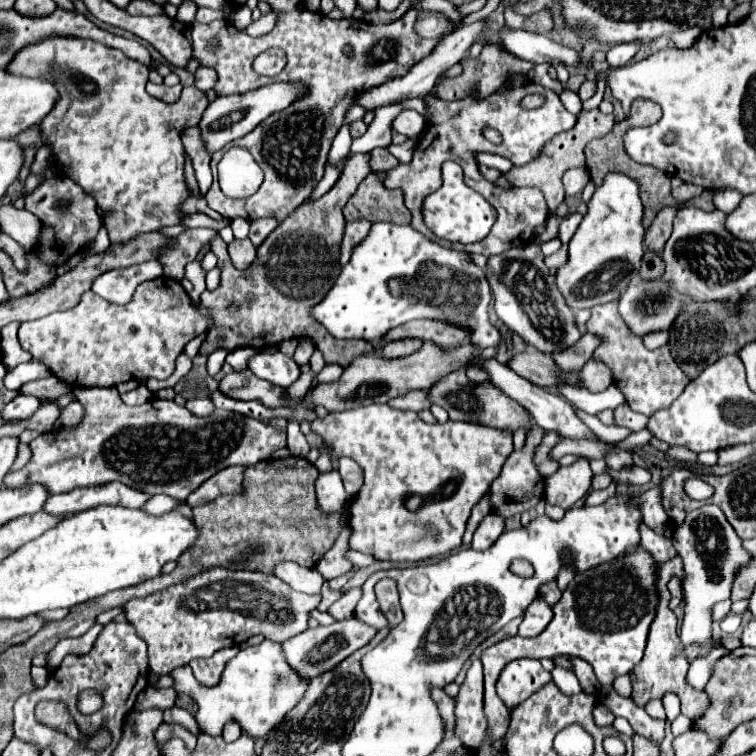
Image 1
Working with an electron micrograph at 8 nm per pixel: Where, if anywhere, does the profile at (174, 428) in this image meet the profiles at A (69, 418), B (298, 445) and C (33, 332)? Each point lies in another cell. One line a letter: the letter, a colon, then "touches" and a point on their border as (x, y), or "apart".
A: touches (79, 420)
B: touches (286, 437)
C: touches (94, 386)

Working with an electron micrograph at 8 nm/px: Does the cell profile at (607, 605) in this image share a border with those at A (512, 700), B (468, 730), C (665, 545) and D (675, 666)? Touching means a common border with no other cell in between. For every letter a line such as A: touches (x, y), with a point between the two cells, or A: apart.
A: touches (499, 676)
B: touches (483, 701)
C: touches (649, 553)
D: touches (653, 618)

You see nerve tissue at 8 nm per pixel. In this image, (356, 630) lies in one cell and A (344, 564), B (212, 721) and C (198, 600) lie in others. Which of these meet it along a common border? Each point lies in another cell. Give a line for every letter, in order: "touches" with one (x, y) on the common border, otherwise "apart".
A: apart
B: touches (291, 665)
C: touches (295, 635)

